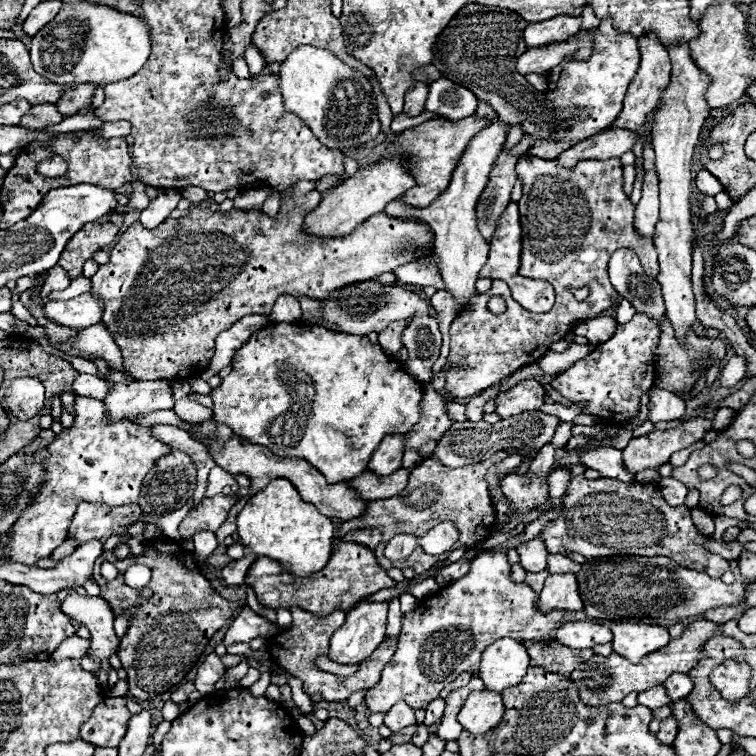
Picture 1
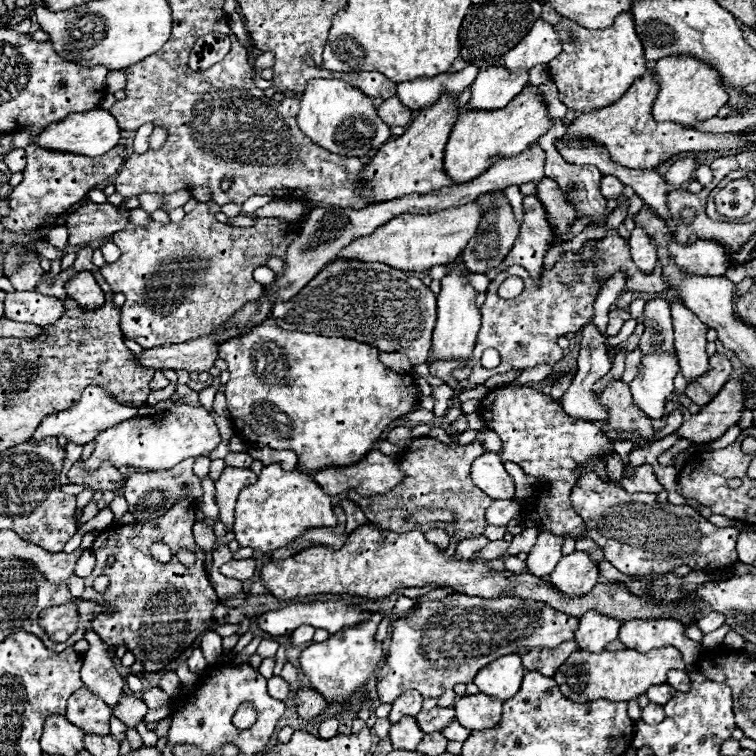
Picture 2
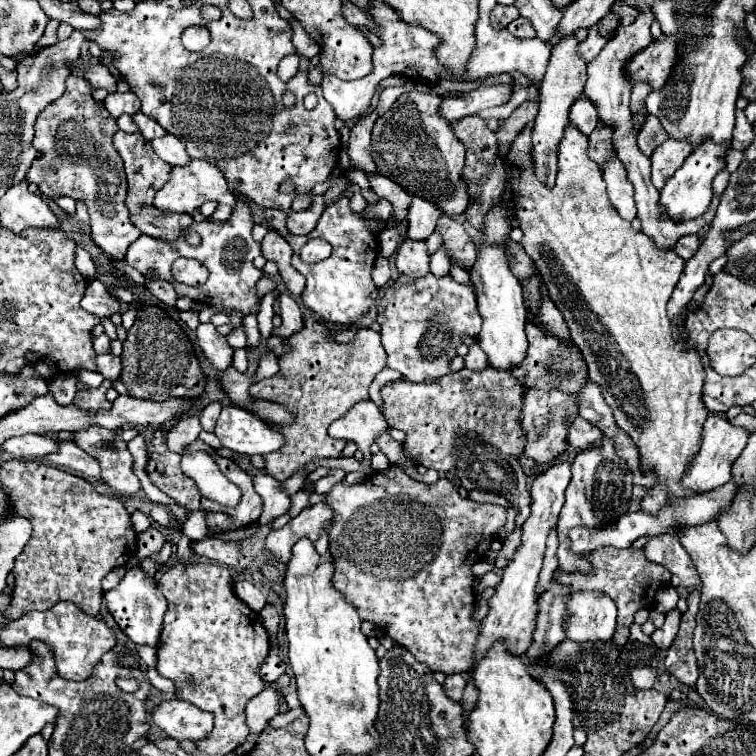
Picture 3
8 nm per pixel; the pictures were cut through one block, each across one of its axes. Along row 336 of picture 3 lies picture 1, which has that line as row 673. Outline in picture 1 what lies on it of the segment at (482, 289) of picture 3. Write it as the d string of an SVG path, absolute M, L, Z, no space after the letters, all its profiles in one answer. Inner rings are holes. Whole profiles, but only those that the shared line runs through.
M500 638L490 648L482 652L480 672L486 690L502 692L506 686L516 686L522 682L528 670L528 652L524 644Z

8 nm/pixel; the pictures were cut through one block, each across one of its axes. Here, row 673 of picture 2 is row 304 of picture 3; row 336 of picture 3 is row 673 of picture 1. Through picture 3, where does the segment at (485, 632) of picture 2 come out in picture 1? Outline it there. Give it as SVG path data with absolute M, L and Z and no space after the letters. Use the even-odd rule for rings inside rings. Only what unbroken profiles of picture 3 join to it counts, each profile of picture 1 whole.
M496 548L478 554L472 560L470 572L456 580L454 584L446 586L444 590L436 592L434 596L428 596L420 600L418 608L414 612L404 614L402 620L402 632L398 636L398 648L394 658L384 666L382 676L378 686L370 688L366 694L366 706L370 712L388 712L398 700L408 702L410 708L426 708L432 700L440 696L440 690L456 680L462 672L478 674L478 664L480 664L480 654L496 640L500 638L514 638L518 642L526 640L536 640L552 630L558 628L564 612L550 612L542 614L536 610L536 592L532 592L526 584L514 584L510 580L510 564L506 560L506 548Z

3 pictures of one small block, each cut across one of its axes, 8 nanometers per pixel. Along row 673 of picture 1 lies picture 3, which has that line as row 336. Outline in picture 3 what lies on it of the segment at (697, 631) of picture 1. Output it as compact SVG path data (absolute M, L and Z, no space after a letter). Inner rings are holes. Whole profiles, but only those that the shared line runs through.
M572 122L566 124L566 130L564 130L564 136L558 144L558 176L556 176L556 184L554 186L546 186L542 182L538 182L538 176L534 172L534 162L532 162L532 126L528 124L526 128L522 128L516 136L516 140L510 144L508 152L502 156L504 164L510 168L510 170L518 170L516 176L512 176L508 180L510 184L510 192L512 192L512 198L514 198L514 218L518 220L518 226L520 230L524 232L522 236L522 242L520 246L526 250L526 254L534 260L538 272L542 274L548 290L550 290L550 298L554 300L554 304L558 306L558 310L562 312L562 316L566 318L566 324L570 326L570 332L574 334L574 342L576 346L580 348L582 356L584 356L584 362L588 366L588 376L600 384L602 388L602 396L606 400L606 404L612 408L614 412L614 418L616 418L616 424L630 436L630 440L636 444L638 448L638 454L640 454L640 472L642 474L648 474L648 472L656 472L656 486L662 484L668 488L668 496L670 500L684 500L684 498L694 498L702 492L694 492L690 488L684 488L682 486L682 476L688 472L694 456L698 454L698 448L702 444L702 424L706 422L708 418L708 410L702 402L702 386L704 386L704 366L702 366L702 356L698 354L696 348L692 348L688 344L688 338L680 338L680 342L674 338L674 332L684 332L686 328L682 324L674 324L670 322L670 316L666 312L666 304L672 296L672 290L674 286L678 284L678 278L682 274L682 268L684 268L684 260L674 252L674 250L666 250L666 248L658 248L654 244L652 238L648 238L642 230L634 230L632 224L624 218L620 218L618 210L614 210L612 202L608 200L608 192L606 192L606 182L602 178L602 172L598 168L598 164L594 160L588 158L588 136L584 136Z

